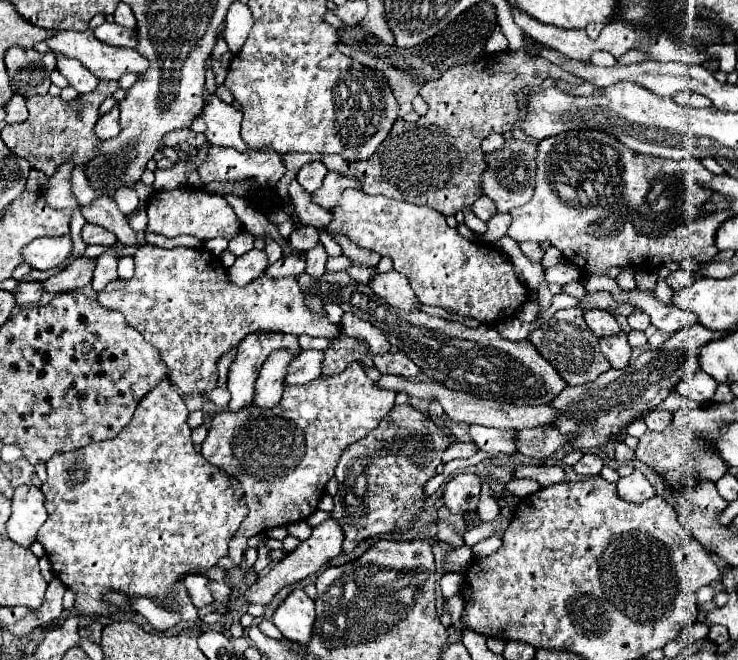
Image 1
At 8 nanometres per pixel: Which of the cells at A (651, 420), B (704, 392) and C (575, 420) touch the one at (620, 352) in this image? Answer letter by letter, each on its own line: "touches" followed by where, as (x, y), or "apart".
A: apart
B: apart
C: touches (621, 368)

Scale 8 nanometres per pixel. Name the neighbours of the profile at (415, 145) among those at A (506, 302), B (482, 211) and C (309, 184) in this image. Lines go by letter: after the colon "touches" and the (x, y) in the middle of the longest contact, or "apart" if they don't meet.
A: touches (402, 200)
B: touches (475, 199)
C: touches (324, 165)

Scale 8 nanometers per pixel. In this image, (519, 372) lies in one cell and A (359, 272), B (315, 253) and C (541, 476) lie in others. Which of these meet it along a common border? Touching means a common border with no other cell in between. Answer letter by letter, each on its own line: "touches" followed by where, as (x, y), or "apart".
A: touches (354, 279)
B: touches (315, 277)
C: apart

